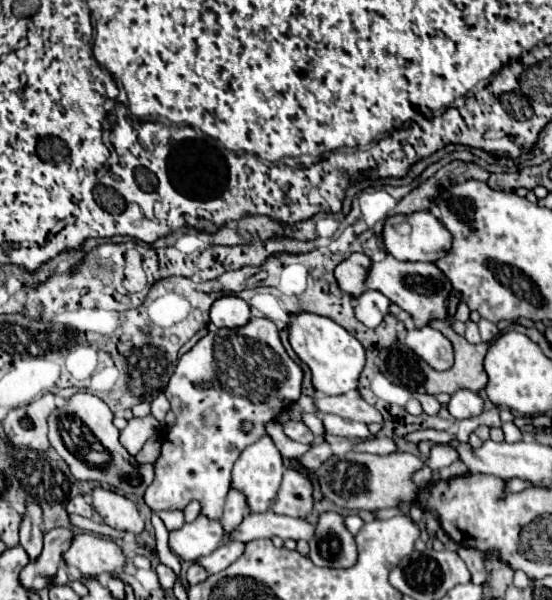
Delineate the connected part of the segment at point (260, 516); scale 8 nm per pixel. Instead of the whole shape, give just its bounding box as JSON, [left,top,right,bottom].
[231,509,315,541]

